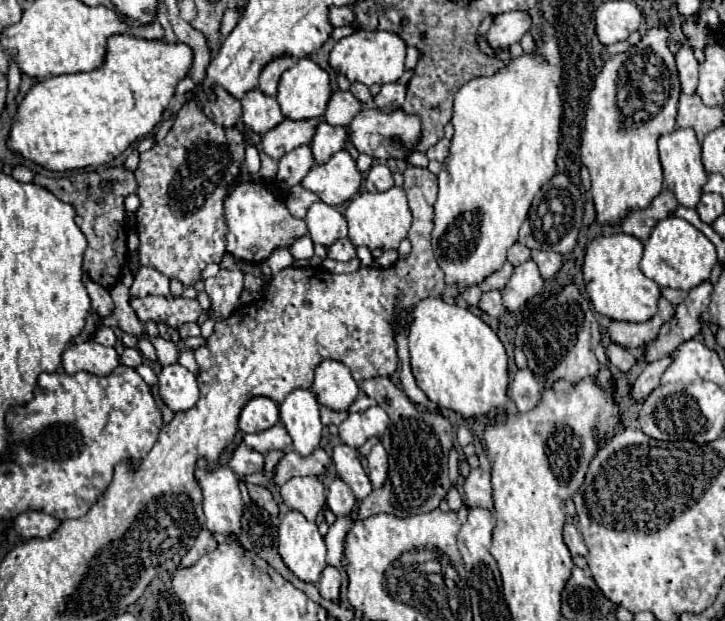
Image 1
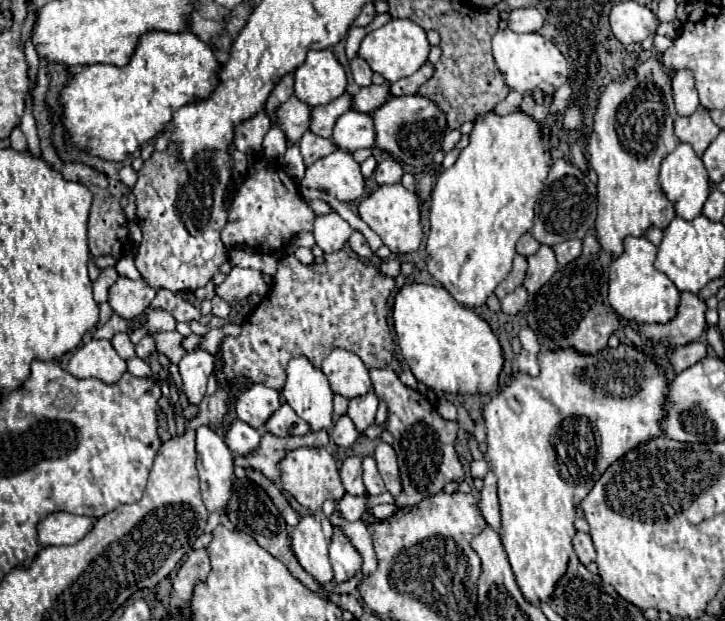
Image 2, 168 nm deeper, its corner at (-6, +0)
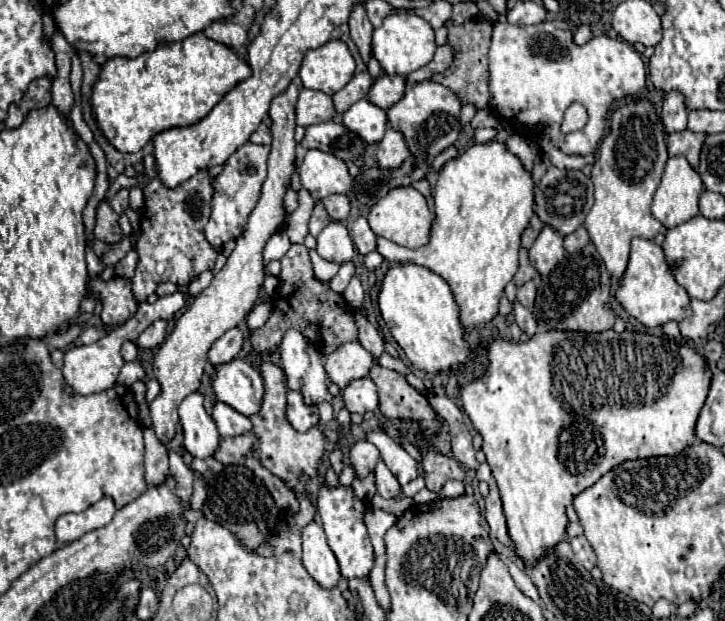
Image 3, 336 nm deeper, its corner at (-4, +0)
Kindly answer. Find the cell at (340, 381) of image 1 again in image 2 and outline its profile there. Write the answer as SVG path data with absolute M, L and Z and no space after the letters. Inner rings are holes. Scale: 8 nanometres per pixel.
M334 350L322 362L322 372L328 376L332 390L346 398L364 396L372 390L368 368L350 350Z

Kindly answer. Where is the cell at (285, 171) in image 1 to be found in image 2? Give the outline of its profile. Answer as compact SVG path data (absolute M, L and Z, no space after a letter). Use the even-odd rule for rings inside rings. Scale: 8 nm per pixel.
M312 130L304 132L304 138L300 140L298 146L300 146L300 152L302 152L302 158L304 158L306 166L310 166L312 162L316 162L322 156L332 154L338 148L330 138L316 136L316 134L312 134Z

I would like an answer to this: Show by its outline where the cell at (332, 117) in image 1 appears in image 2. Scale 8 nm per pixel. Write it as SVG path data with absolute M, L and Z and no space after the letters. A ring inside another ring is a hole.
M384 82L380 86L376 86L376 84L364 86L364 88L360 88L358 94L354 94L352 108L358 110L358 112L372 114L372 112L376 112L388 100L388 96L390 96L388 94L388 82Z

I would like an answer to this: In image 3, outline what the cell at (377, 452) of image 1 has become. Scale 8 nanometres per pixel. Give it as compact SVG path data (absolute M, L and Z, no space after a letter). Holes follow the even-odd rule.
M370 432L368 440L380 450L380 458L390 468L390 472L396 476L400 486L406 486L410 480L414 480L418 476L416 460L406 450L402 450L388 434Z

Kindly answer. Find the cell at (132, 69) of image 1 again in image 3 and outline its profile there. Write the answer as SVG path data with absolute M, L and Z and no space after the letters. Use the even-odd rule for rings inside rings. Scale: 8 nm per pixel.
M198 32L184 38L184 42L162 44L156 52L144 52L134 60L106 60L92 86L90 102L108 142L118 152L138 152L154 134L202 120L226 92L248 76L250 68L242 58Z

